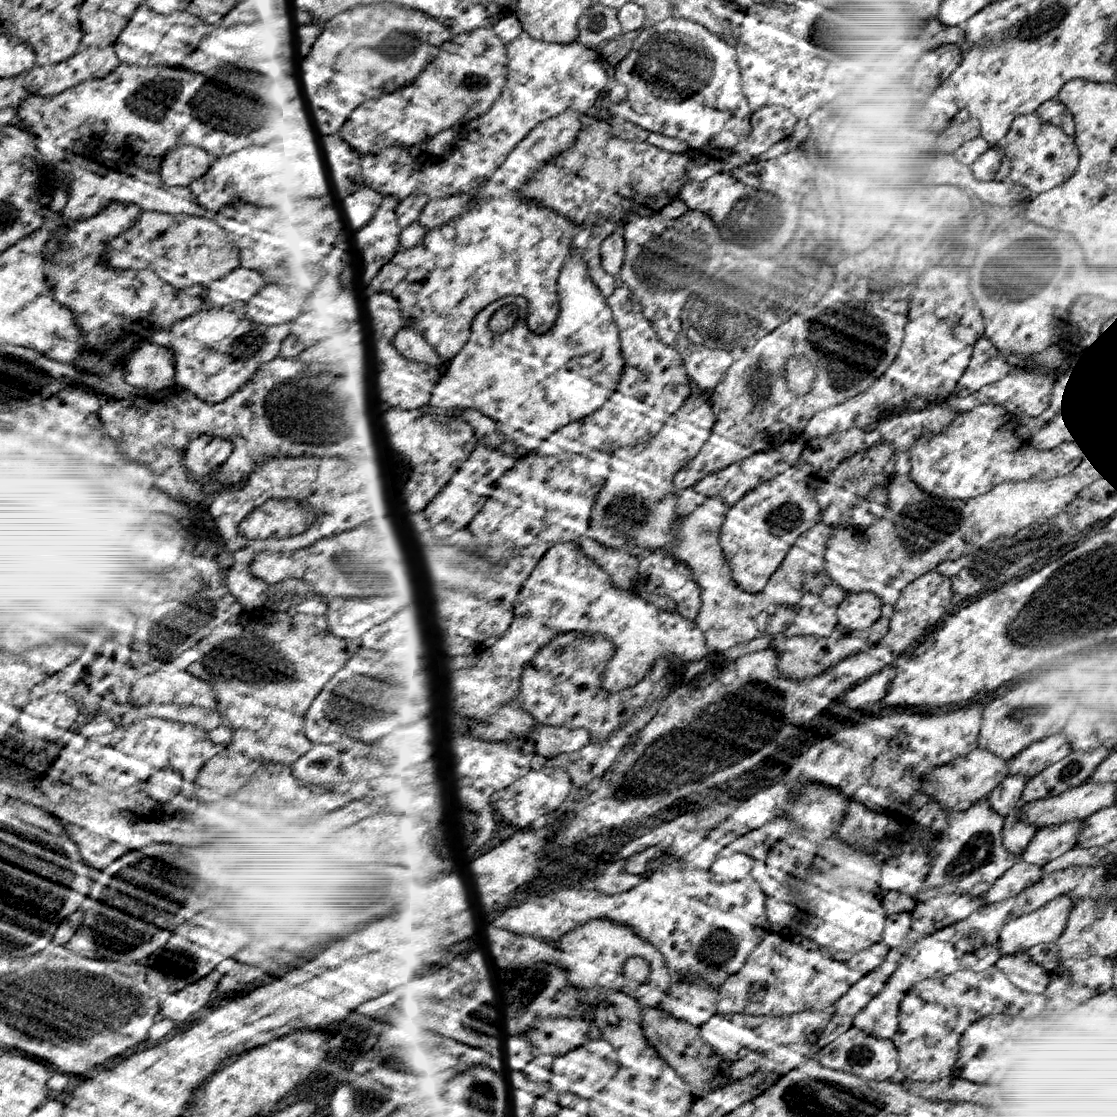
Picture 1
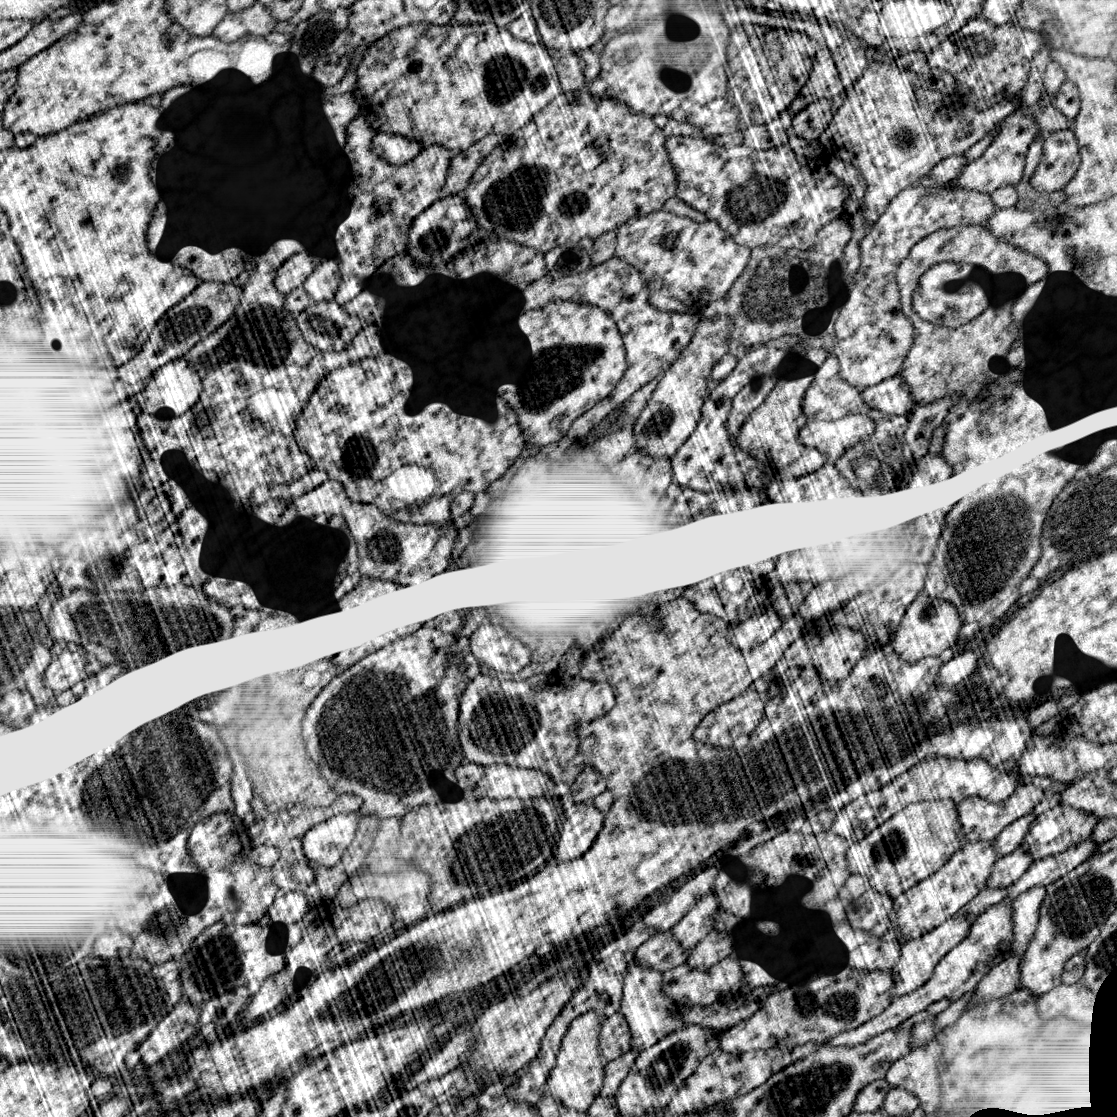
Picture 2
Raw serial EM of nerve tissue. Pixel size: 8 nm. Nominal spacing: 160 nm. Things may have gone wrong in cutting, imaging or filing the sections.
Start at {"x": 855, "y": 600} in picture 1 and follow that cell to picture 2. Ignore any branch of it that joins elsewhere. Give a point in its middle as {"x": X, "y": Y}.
{"x": 929, "y": 627}

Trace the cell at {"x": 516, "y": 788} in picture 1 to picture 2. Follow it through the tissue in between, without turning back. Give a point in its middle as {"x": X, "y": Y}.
{"x": 583, "y": 823}

